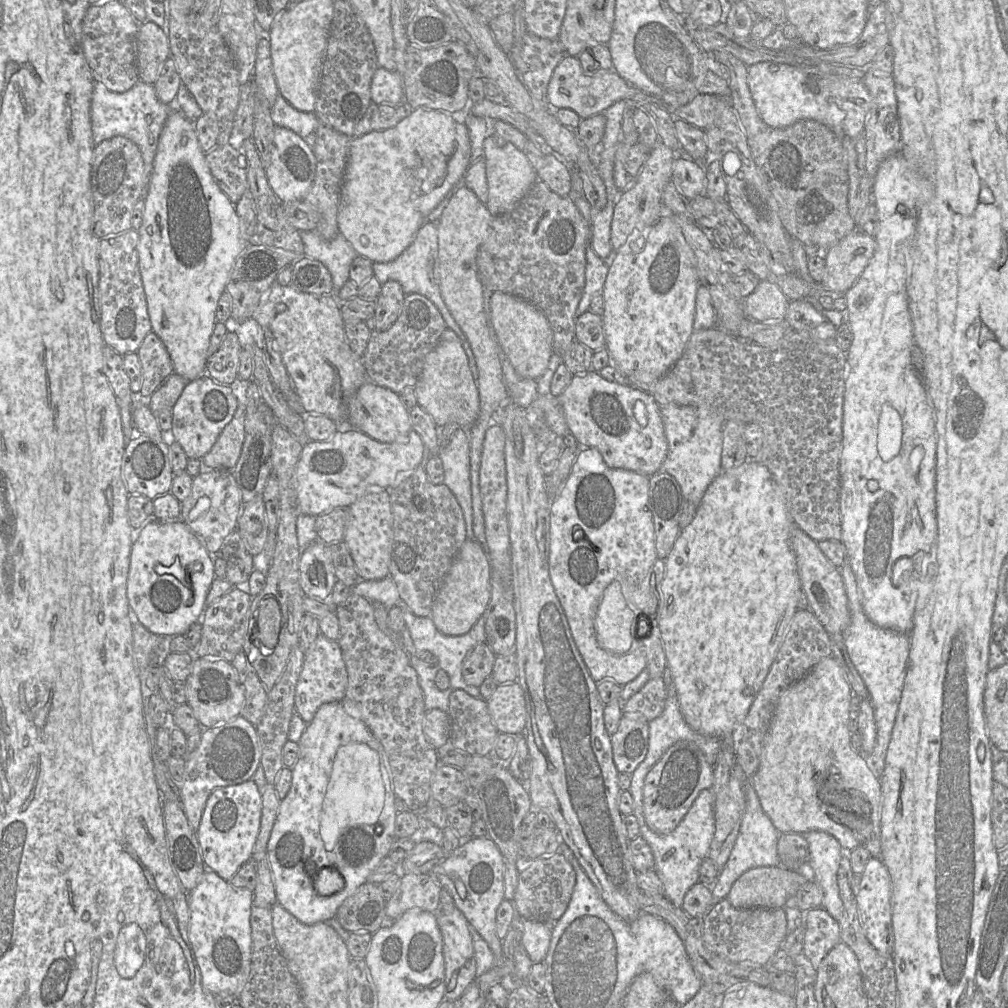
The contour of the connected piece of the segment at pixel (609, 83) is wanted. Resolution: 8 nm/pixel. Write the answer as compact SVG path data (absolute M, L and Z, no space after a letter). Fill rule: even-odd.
M565 55L555 67L547 88L551 108L568 108L575 111L581 119L604 113L619 100L649 101L663 106L665 102L638 89L621 78L613 69L586 73L576 56Z

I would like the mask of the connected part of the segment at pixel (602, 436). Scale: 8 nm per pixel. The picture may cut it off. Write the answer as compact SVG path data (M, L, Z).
M592 370L573 375L570 384L557 397L563 408L570 434L576 438L579 446L596 448L605 463L612 468L626 469L647 476L660 471L668 453L668 442L660 405L648 391L610 382Z

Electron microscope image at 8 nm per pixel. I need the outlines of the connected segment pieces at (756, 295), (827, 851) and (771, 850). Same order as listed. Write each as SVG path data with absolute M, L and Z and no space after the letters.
M760 280L754 291L742 300L746 318L758 322L783 320L790 300L781 289L767 280Z
M823 831L802 834L809 844L807 865L802 869L808 879L813 879L823 891L821 907L839 921L844 905L840 897L837 871L843 856L843 848L838 840Z
M750 781L744 783L746 798L745 813L740 825L739 834L729 858L719 873L719 879L712 889L713 903L726 899L733 883L746 871L756 867L780 866L777 844L780 832L763 811L758 796Z

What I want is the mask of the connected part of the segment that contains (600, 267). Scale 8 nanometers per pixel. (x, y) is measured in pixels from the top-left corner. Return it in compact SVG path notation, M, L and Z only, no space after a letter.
M591 243L586 247L585 286L576 310L576 318L589 310L594 296L602 294L609 268L593 250Z

